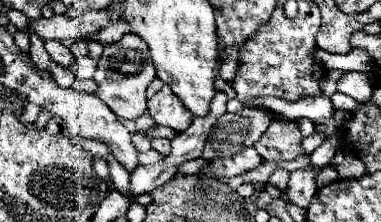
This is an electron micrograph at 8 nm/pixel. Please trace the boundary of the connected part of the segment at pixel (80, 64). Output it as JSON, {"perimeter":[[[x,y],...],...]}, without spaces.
{"perimeter":[[[78,57],[78,59],[74,59],[74,67],[72,69],[74,69],[76,77],[92,79],[92,75],[96,71],[96,61],[90,59],[90,57]]]}

